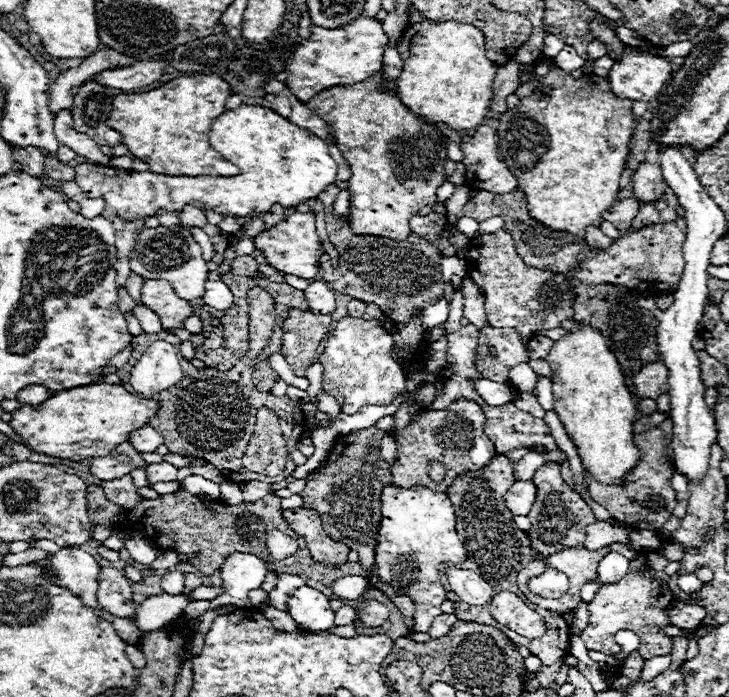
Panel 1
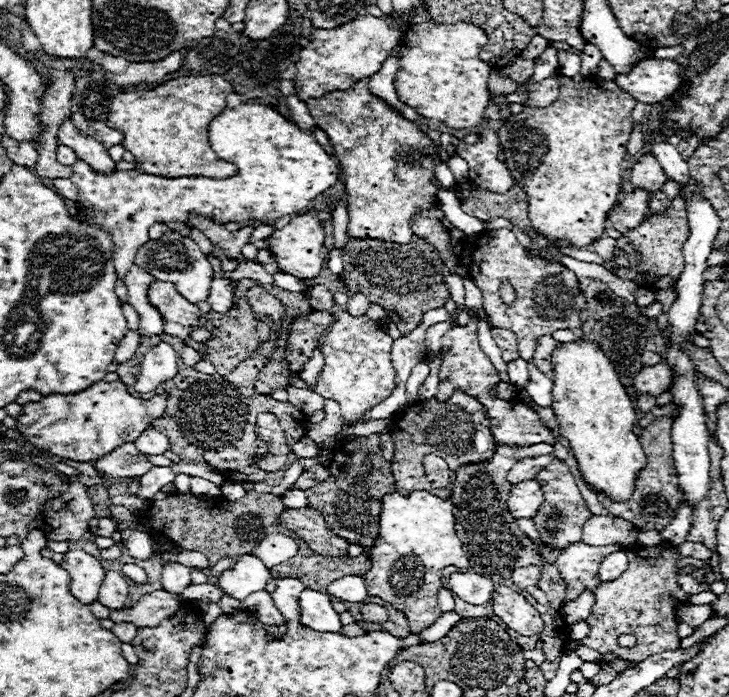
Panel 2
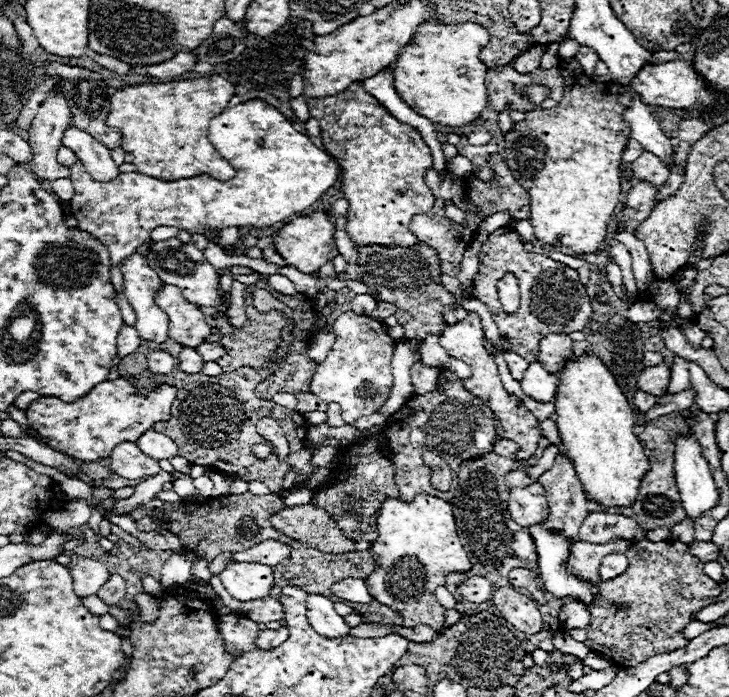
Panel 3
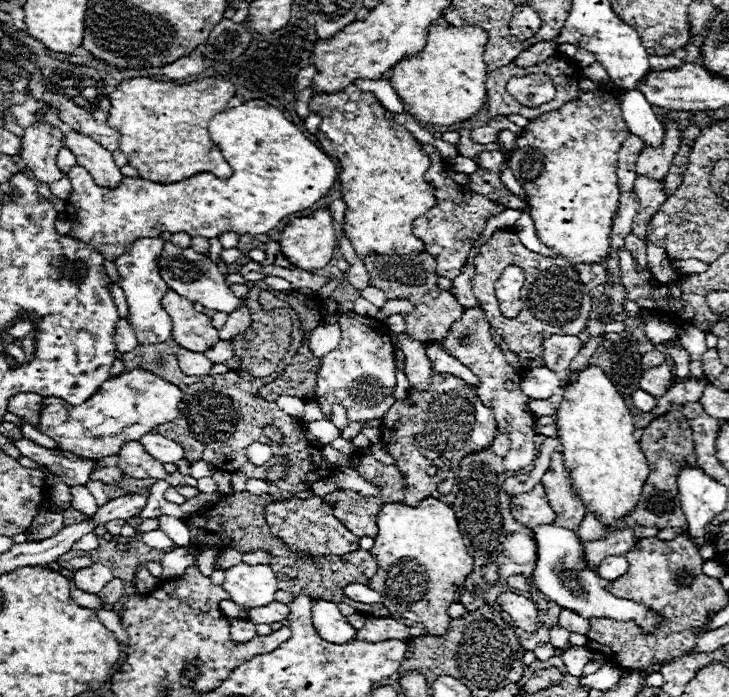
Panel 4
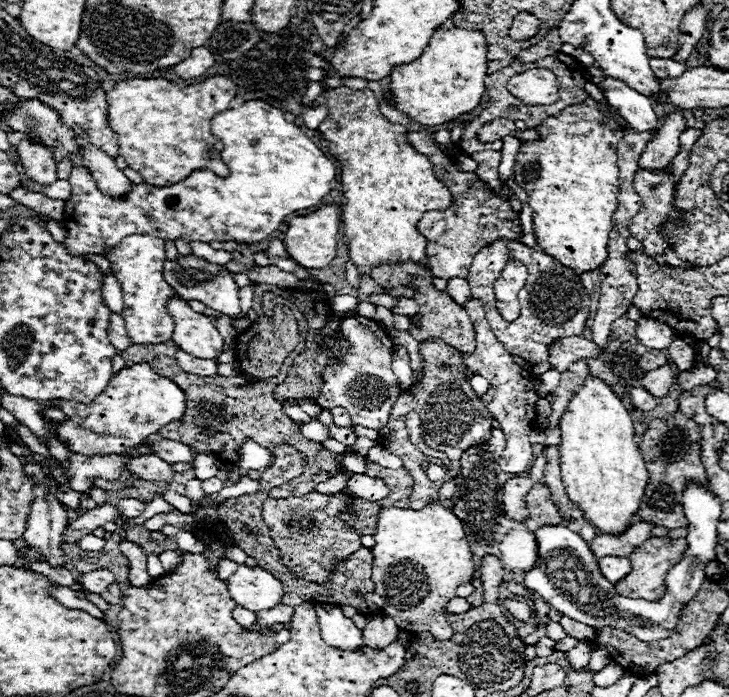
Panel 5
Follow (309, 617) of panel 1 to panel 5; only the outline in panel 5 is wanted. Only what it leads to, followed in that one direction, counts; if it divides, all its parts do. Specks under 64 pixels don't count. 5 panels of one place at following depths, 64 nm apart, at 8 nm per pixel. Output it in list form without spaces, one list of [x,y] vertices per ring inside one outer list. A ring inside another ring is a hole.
[[[314,604],[320,634],[326,644],[342,650],[356,650],[362,646],[362,630],[354,626],[350,618],[342,614],[342,610],[334,604]]]

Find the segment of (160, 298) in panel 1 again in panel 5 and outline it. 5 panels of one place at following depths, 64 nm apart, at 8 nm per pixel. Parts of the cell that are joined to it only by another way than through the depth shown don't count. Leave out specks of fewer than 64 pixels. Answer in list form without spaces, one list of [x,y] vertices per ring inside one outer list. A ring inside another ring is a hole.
[[[170,298],[168,310],[176,326],[172,340],[180,350],[196,358],[214,358],[222,352],[224,340],[208,316],[194,312],[188,302],[180,298]]]

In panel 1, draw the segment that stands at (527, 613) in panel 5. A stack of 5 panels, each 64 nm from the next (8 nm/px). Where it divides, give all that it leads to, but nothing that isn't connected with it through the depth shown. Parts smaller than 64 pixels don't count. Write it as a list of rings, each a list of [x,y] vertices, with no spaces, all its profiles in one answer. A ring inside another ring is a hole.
[[[502,590],[492,598],[490,614],[496,622],[526,638],[540,638],[548,630],[542,616],[508,590]]]

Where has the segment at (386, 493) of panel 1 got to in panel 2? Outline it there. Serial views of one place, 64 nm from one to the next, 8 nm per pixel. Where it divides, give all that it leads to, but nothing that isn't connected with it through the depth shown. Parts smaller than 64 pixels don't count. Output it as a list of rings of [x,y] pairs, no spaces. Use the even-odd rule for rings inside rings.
[[[414,490],[408,496],[400,492],[384,494],[380,510],[380,534],[370,550],[372,568],[364,576],[368,594],[388,600],[406,614],[412,634],[432,626],[438,616],[438,590],[442,588],[442,568],[466,568],[468,558],[454,530],[454,504],[426,490]]]

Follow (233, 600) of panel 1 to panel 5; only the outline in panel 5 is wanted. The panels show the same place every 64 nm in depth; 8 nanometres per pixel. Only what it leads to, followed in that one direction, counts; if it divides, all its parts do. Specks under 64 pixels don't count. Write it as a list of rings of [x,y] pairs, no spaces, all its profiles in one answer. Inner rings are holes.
[[[240,564],[236,572],[226,580],[226,586],[234,602],[252,612],[274,608],[280,604],[284,594],[280,580],[276,580],[268,570],[260,566],[248,568]]]

